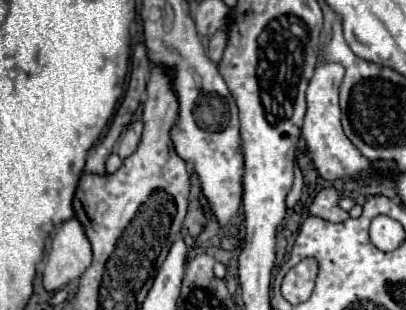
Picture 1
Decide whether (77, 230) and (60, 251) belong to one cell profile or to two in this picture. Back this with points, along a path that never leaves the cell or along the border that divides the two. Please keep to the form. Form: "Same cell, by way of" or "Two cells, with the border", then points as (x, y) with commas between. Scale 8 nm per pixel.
Same cell, by way of (72, 243)

